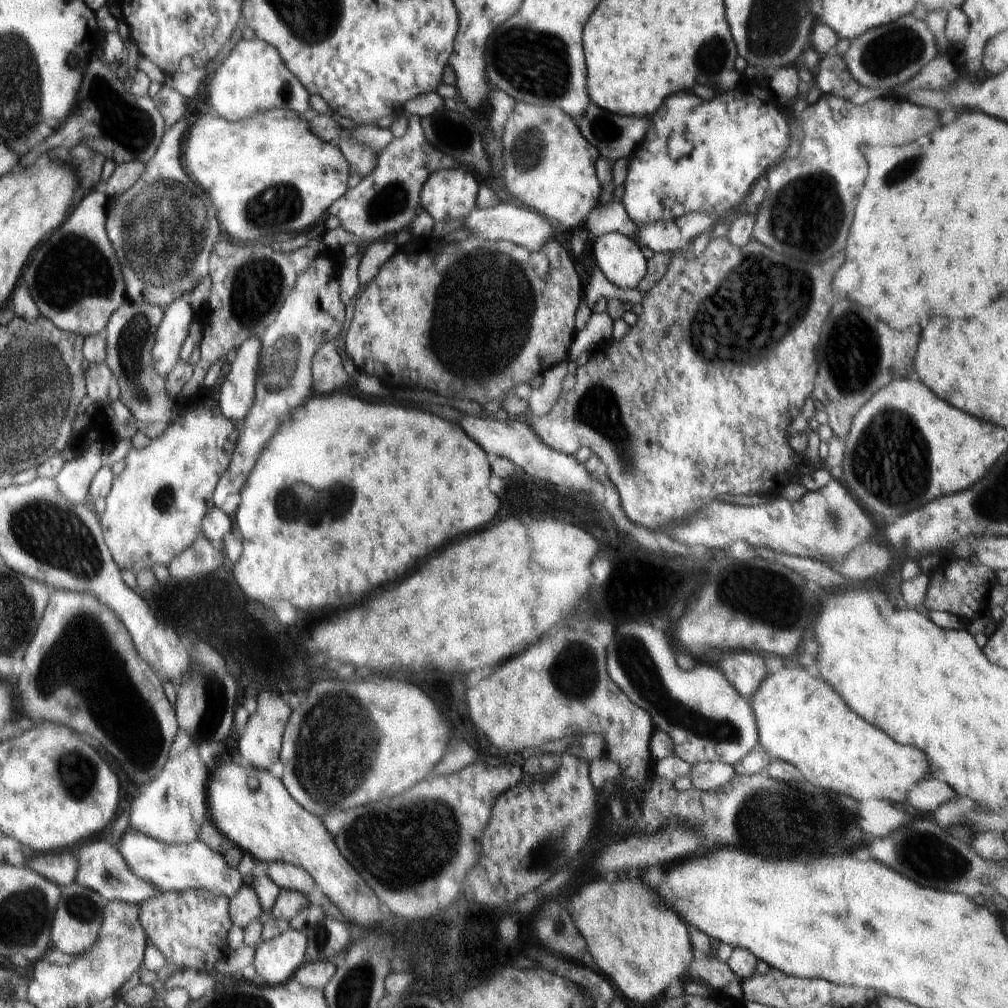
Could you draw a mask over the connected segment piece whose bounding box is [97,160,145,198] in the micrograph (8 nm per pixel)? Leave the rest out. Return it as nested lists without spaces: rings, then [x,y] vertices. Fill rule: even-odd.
[[[141,161],[116,163],[112,176],[98,184],[98,191],[106,194],[108,198],[123,194],[138,182],[145,172],[145,164]]]

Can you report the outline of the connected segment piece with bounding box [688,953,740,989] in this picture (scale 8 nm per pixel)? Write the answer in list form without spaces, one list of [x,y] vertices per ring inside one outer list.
[[[694,954],[694,959],[688,968],[690,976],[700,983],[710,987],[724,988],[730,980],[740,982],[738,978],[730,971],[726,963],[719,960],[718,957],[710,954]]]

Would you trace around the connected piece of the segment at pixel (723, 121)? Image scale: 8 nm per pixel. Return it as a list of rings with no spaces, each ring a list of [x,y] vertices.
[[[750,78],[750,80],[746,80],[746,84],[742,82],[742,86],[738,84],[736,88],[732,88],[732,90],[728,90],[728,92],[722,92],[722,94],[718,94],[718,96],[714,96],[712,100],[694,100],[694,104],[678,104],[678,100],[676,100],[676,96],[668,96],[666,100],[664,100],[664,104],[662,104],[662,108],[658,108],[658,112],[652,116],[652,124],[650,124],[650,128],[648,128],[648,132],[646,132],[646,135],[644,136],[643,142],[639,147],[637,147],[634,150],[634,153],[631,155],[631,157],[628,159],[628,175],[626,176],[626,181],[623,184],[623,195],[621,198],[621,202],[623,203],[624,209],[626,210],[626,213],[628,214],[628,217],[638,226],[640,225],[648,225],[660,220],[672,220],[675,221],[677,218],[682,217],[683,215],[686,215],[691,212],[697,212],[698,214],[710,214],[715,215],[718,218],[721,218],[731,208],[734,208],[734,206],[740,205],[744,200],[742,198],[745,198],[748,195],[748,192],[750,192],[750,188],[754,182],[756,182],[756,178],[758,176],[762,176],[768,168],[772,168],[776,162],[780,163],[780,160],[782,160],[782,154],[784,154],[784,150],[790,146],[790,140],[792,140],[792,134],[791,134],[791,127],[794,123],[793,118],[793,105],[795,104],[796,100],[792,102],[792,104],[786,104],[782,102],[777,95],[772,92],[772,88],[768,88],[768,86],[762,86],[762,82],[758,80],[758,78]]]

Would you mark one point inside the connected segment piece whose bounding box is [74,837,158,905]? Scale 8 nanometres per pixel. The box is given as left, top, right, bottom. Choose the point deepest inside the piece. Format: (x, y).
(101, 868)

